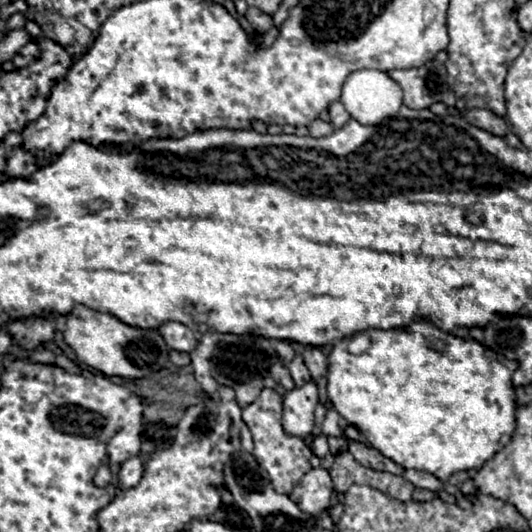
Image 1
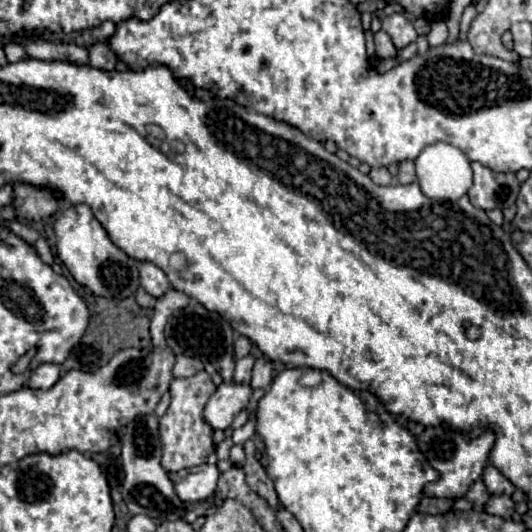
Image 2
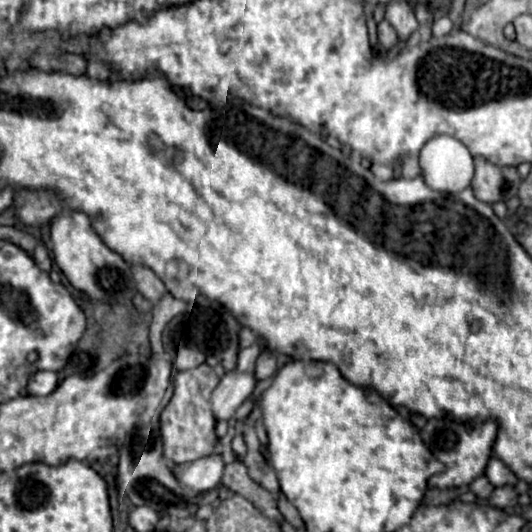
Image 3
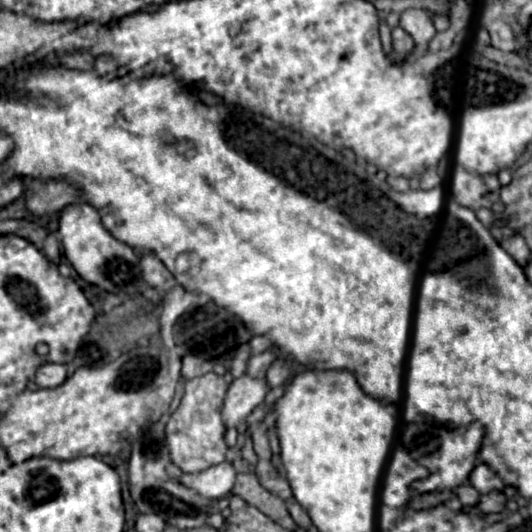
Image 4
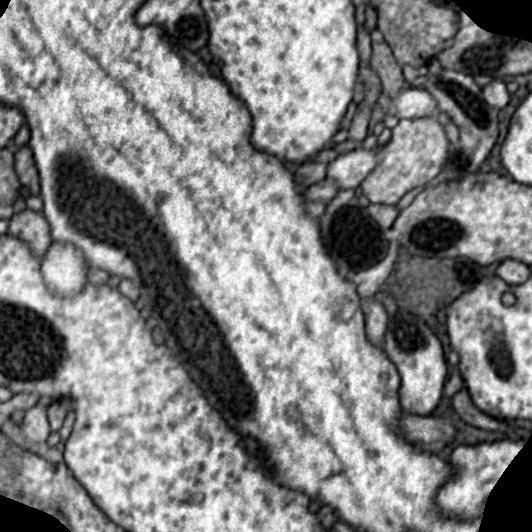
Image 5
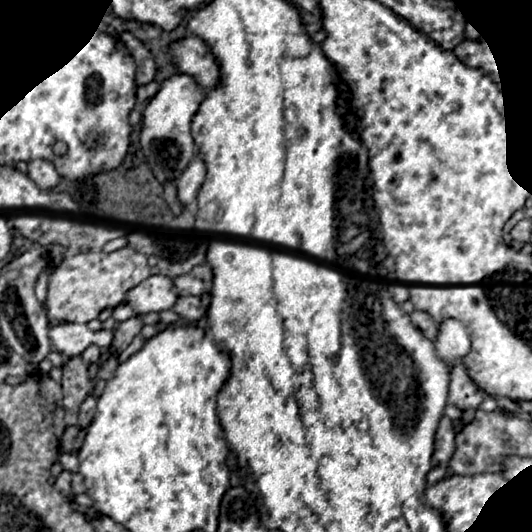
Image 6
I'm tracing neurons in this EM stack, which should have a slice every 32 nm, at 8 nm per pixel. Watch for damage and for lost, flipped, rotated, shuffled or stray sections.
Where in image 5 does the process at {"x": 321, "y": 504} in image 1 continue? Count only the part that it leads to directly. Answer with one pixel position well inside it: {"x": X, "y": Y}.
{"x": 413, "y": 102}

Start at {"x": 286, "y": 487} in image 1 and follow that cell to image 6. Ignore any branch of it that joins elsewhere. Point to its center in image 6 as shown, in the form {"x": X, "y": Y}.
{"x": 79, "y": 288}

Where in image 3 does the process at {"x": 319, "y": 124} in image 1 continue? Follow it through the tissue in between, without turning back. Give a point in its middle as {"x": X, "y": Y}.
{"x": 384, "y": 172}

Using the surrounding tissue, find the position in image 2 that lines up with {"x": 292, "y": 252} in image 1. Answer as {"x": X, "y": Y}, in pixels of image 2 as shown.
{"x": 296, "y": 267}

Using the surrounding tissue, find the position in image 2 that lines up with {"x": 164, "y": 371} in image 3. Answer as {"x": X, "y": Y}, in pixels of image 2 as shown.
{"x": 166, "y": 363}

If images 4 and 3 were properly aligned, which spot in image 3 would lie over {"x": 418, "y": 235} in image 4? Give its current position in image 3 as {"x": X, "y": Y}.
{"x": 401, "y": 225}

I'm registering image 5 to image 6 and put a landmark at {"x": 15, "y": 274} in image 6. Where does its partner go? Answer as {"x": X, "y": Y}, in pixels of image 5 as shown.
{"x": 484, "y": 135}

